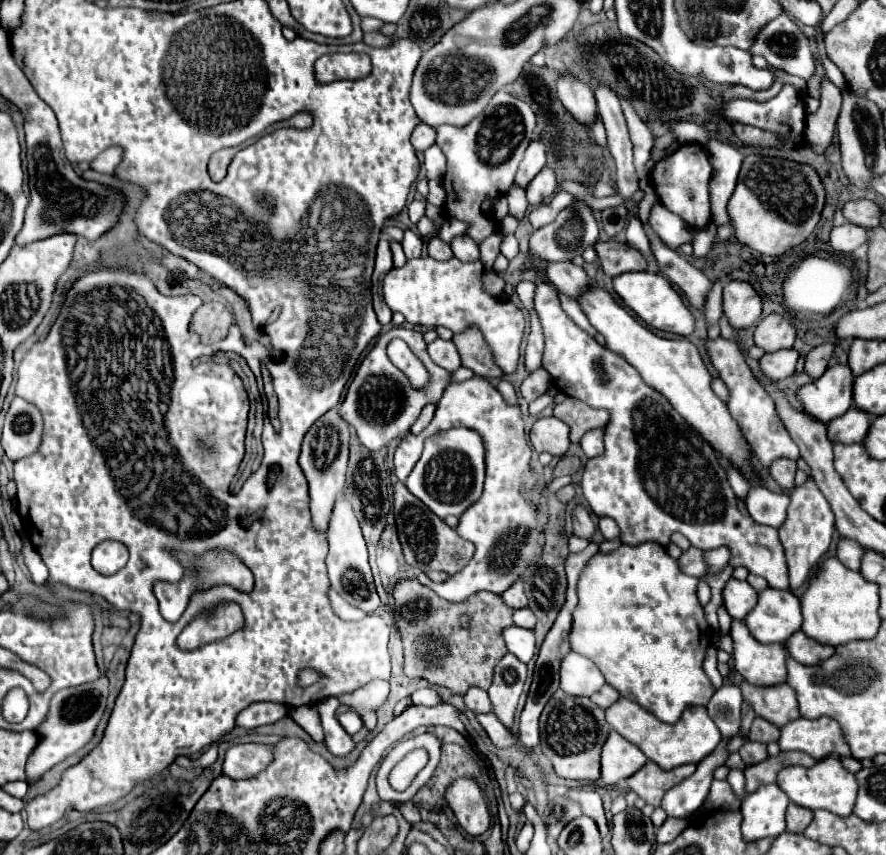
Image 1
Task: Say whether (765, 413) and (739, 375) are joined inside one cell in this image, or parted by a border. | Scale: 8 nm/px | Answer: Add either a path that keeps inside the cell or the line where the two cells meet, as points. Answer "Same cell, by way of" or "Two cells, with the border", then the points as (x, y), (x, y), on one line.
Same cell, by way of (742, 401)

